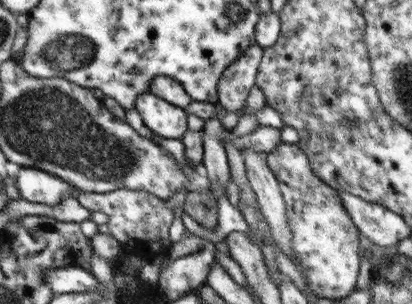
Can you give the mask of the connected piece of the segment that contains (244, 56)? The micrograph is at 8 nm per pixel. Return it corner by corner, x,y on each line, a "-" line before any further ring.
255,44
249,46
225,71
218,82
218,101
235,113
246,107
246,99
256,87
256,75
261,65
264,48

